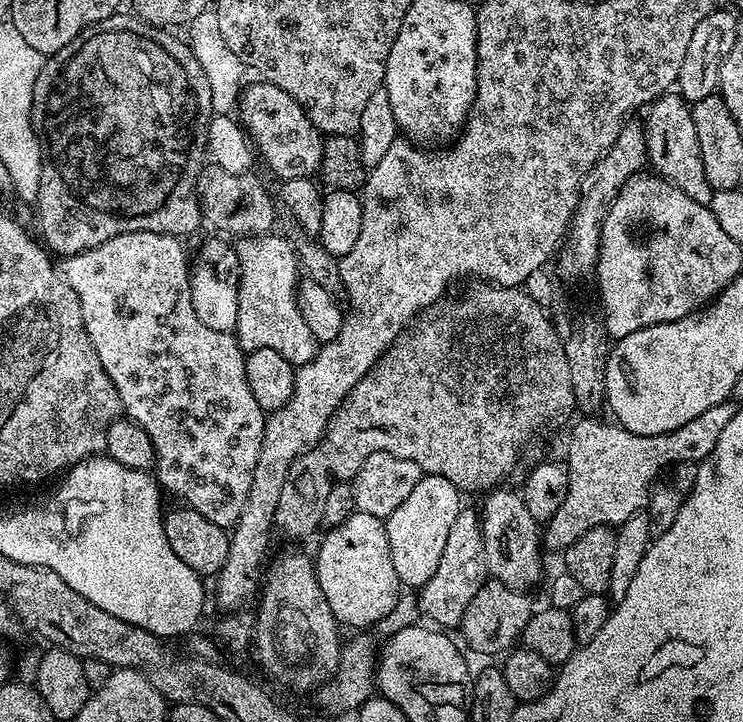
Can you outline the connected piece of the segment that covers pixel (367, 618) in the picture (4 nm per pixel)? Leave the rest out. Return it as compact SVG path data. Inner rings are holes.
M355 511L346 522L337 528L325 531L324 541L320 549L314 552L314 563L318 574L318 586L322 586L322 594L326 594L326 602L330 602L330 610L341 625L349 624L352 630L368 630L376 625L398 602L402 585L398 574L394 574L394 562L390 558L390 538L386 534L386 523L376 516Z

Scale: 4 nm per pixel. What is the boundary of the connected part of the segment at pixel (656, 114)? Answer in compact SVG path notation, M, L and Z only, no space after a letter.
M665 94L659 100L652 101L647 112L648 120L645 119L643 125L651 171L678 186L678 190L694 198L694 202L711 205L713 191L710 182L706 182L702 150L698 150L698 134L694 131L694 118L688 101L679 94Z

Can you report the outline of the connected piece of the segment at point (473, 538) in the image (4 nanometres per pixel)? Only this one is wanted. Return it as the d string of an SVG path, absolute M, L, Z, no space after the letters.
M468 506L461 507L458 518L454 518L454 527L446 538L446 546L442 550L442 559L438 562L438 570L434 570L430 582L426 582L418 590L420 610L428 616L433 625L444 630L452 630L459 625L466 614L466 606L470 606L474 594L482 590L485 580L489 579L486 566L486 550L480 529L482 520L476 512Z

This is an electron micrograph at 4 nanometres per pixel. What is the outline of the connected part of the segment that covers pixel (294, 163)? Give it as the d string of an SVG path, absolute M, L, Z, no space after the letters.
M267 82L249 83L241 91L238 101L239 111L244 111L242 123L254 145L255 151L268 163L268 168L283 182L302 178L312 178L320 171L324 162L324 140L320 129L315 128L302 106L278 86Z

